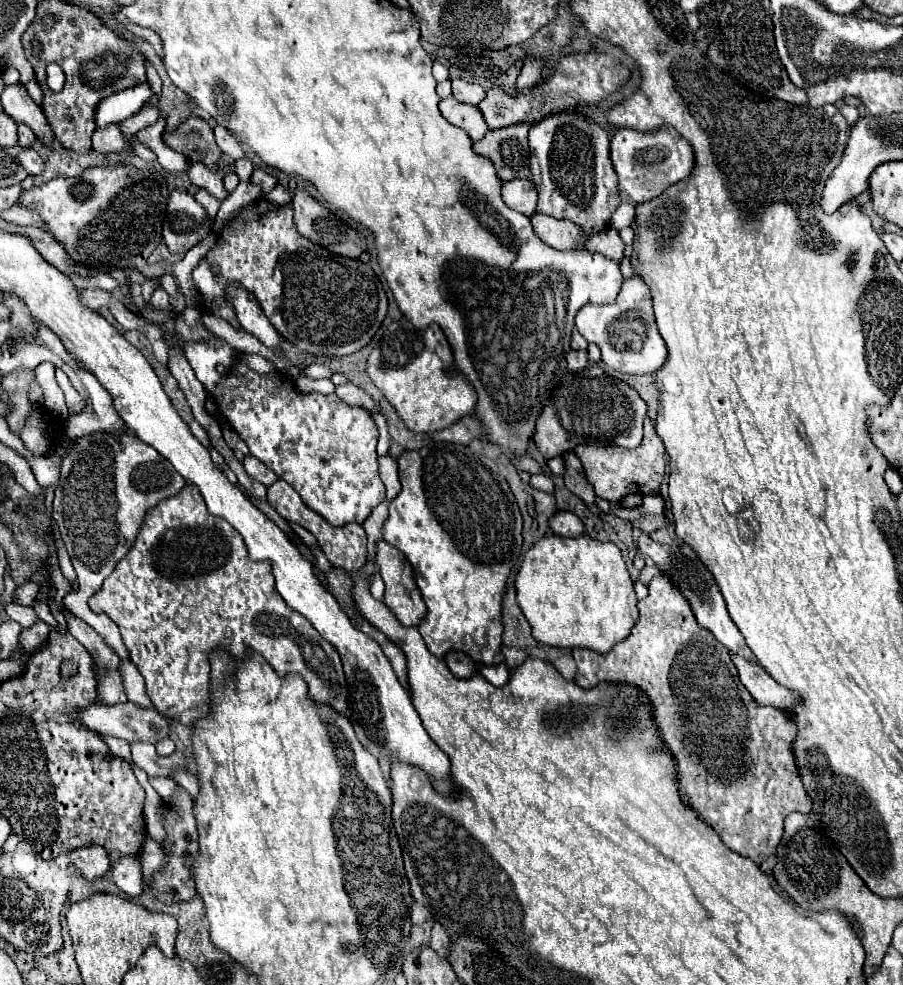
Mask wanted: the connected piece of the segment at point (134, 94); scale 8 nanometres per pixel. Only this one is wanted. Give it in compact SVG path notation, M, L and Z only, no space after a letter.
M142 82L142 84L134 86L134 88L128 88L128 90L122 90L122 92L116 92L112 96L108 96L96 108L96 124L98 124L98 128L102 128L106 124L114 124L118 120L122 122L122 120L130 118L152 96L154 96L154 92L152 92L148 82Z

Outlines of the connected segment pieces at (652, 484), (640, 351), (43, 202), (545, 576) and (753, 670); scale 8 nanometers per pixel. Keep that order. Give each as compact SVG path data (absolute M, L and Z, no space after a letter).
M650 418L644 420L644 440L636 450L626 450L620 446L580 446L574 452L580 458L586 472L586 480L594 486L598 498L618 504L628 494L658 494L660 490L664 478L666 452L662 440L656 436Z
M640 276L624 280L616 302L582 306L576 314L576 328L602 350L602 360L622 374L654 374L666 362L668 352L656 328L652 294Z
M108 166L108 168L86 168L76 178L54 178L42 186L34 186L18 198L18 204L36 212L42 222L46 224L46 230L54 236L56 242L60 242L70 256L72 262L84 264L86 268L92 268L94 272L110 272L112 268L128 270L130 266L136 266L140 272L146 272L146 260L148 256L160 246L162 242L162 220L164 220L164 208L168 204L168 184L166 174L158 168L138 170L134 166Z
M556 534L540 538L522 558L522 566L516 574L516 600L526 620L532 626L532 636L546 646L554 648L588 648L598 654L612 650L620 640L628 638L638 612L638 598L634 592L634 582L626 570L620 548L612 542L598 542L590 536L560 538Z
M730 652L732 662L738 670L738 676L746 690L752 694L752 698L762 706L774 706L780 710L786 710L788 706L794 706L800 698L796 692L780 686L768 672L764 672L758 664L744 660L742 656L736 656L736 652Z

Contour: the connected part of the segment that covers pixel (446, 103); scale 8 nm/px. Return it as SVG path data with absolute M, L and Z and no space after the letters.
M454 96L440 100L440 112L450 124L462 128L474 142L480 140L488 132L488 126L484 122L480 110L476 106L458 102Z

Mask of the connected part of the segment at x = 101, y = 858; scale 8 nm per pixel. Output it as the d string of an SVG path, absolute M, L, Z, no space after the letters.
M88 846L88 848L78 848L70 852L70 864L86 878L86 880L96 880L104 876L110 868L110 858L104 848L100 846Z

